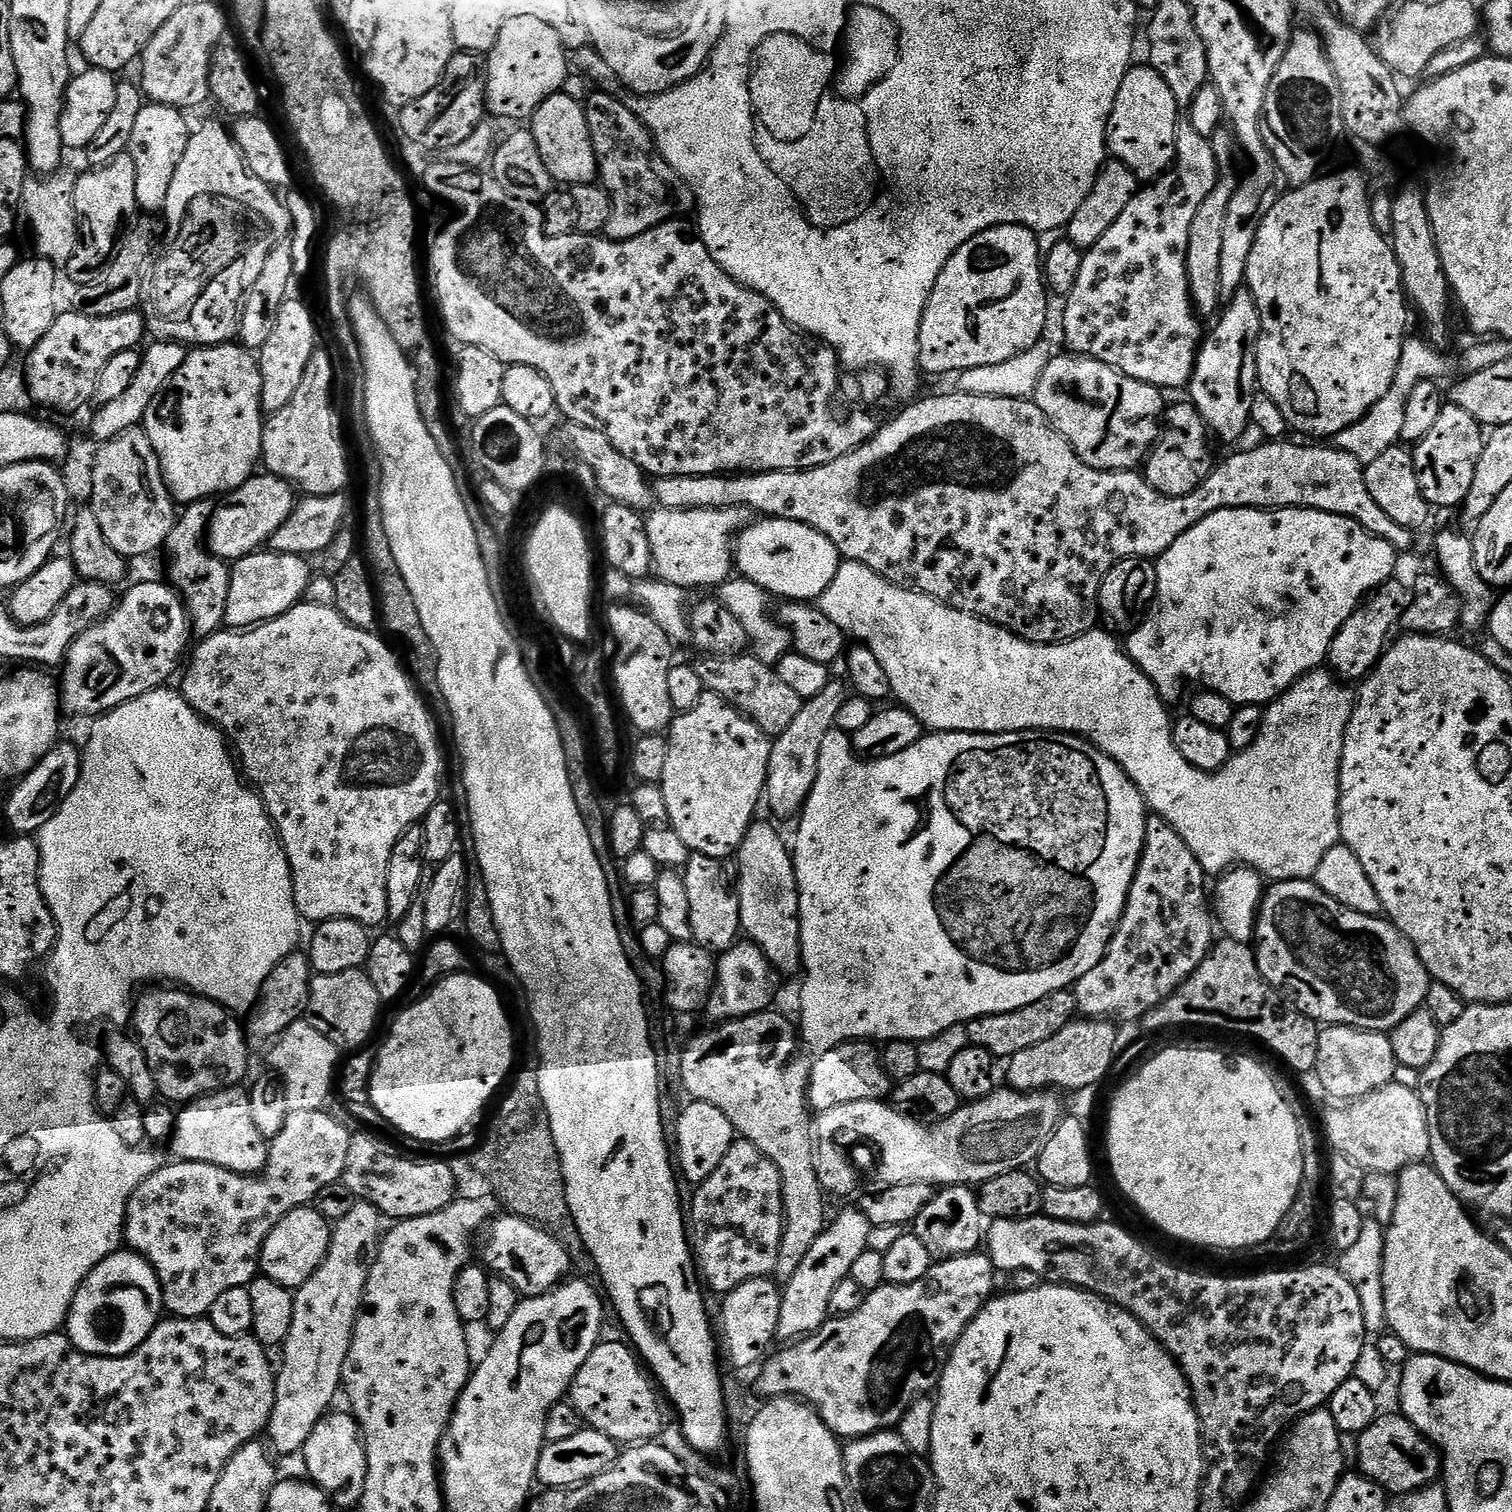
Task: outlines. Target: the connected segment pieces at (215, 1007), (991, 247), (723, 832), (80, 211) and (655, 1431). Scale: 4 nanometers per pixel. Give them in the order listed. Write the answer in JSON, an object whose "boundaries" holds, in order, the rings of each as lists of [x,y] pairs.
{"boundaries":[[[[152,986],[135,997],[130,1024],[136,1027],[135,1039],[140,1041],[146,1062],[150,1062],[157,1093],[165,1101],[176,1106],[187,1106],[216,1092],[227,1092],[241,1083],[239,1080],[248,1072],[250,1045],[241,1021],[239,1024],[236,1020],[239,1019],[221,1004],[180,986]]],[[[1003,224],[970,238],[970,242],[966,242],[966,246],[962,246],[952,255],[950,262],[946,262],[942,274],[938,274],[938,282],[934,282],[934,290],[926,302],[926,310],[918,334],[918,368],[921,373],[927,374],[929,372],[932,376],[944,376],[947,372],[959,374],[982,366],[998,366],[1002,362],[1030,350],[1035,344],[1041,343],[1043,336],[1040,335],[1043,334],[1044,327],[1048,324],[1050,293],[1044,283],[1042,248],[1040,252],[1040,244],[1036,240],[1039,240],[1037,233],[1033,232],[1031,228],[1023,228],[1020,224]]],[[[705,691],[694,710],[679,713],[673,719],[671,732],[672,736],[667,737],[666,770],[662,770],[658,785],[666,798],[668,824],[676,831],[678,838],[682,838],[689,853],[727,861],[728,855],[731,857],[738,852],[748,827],[757,819],[756,807],[759,804],[761,807],[768,783],[768,763],[772,749],[769,737],[754,721],[710,691]]],[[[123,152],[118,154],[118,158],[106,162],[106,166],[89,167],[87,171],[77,175],[73,192],[73,206],[79,220],[82,246],[77,247],[75,255],[66,263],[67,274],[79,286],[92,283],[100,275],[101,265],[115,253],[126,225],[138,212],[134,194],[138,170],[134,170],[132,156]]],[[[605,1339],[586,1358],[582,1370],[574,1378],[570,1389],[570,1403],[578,1410],[581,1421],[595,1432],[605,1432],[620,1446],[635,1446],[641,1442],[652,1442],[664,1428],[664,1408],[660,1405],[661,1393],[653,1377],[642,1367],[637,1353],[627,1343],[615,1344]]]]}

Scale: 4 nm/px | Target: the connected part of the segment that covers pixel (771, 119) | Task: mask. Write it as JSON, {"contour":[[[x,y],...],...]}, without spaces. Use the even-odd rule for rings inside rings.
{"contour":[[[771,35],[756,48],[753,56],[751,102],[757,121],[766,126],[776,141],[800,141],[813,128],[818,102],[829,91],[838,67],[837,59],[794,35]]]}

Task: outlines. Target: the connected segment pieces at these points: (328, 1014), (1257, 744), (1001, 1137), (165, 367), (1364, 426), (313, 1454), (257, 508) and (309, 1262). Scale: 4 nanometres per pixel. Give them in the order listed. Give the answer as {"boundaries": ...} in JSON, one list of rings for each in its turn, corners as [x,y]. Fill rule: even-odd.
{"boundaries":[[[[355,968],[342,974],[313,975],[306,1018],[310,1026],[314,1026],[318,1034],[326,1034],[326,1038],[330,1038],[336,1048],[360,1050],[376,1032],[380,1007],[380,995],[378,990],[374,990],[374,982],[370,982],[367,971]]],[[[844,560],[840,565],[838,574],[834,574],[834,582],[830,582],[830,586],[825,590],[818,601],[818,607],[826,614],[826,618],[830,618],[830,622],[834,622],[834,626],[841,628],[845,634],[845,637],[854,639],[853,641],[859,642],[863,647],[869,648],[874,654],[874,658],[878,658],[878,662],[882,662],[883,668],[886,670],[886,675],[890,678],[890,686],[892,687],[893,697],[908,711],[912,712],[920,723],[924,725],[925,729],[932,732],[943,732],[945,734],[979,734],[981,732],[1043,732],[1045,734],[1071,734],[1073,736],[1079,736],[1092,744],[1099,752],[1105,752],[1109,758],[1111,758],[1118,767],[1120,767],[1127,776],[1132,779],[1134,786],[1138,788],[1142,794],[1145,804],[1155,815],[1161,816],[1167,824],[1172,827],[1178,834],[1178,838],[1182,838],[1182,842],[1186,842],[1186,846],[1190,846],[1190,854],[1194,854],[1194,858],[1198,858],[1198,862],[1202,866],[1202,870],[1209,877],[1216,878],[1221,874],[1237,867],[1243,866],[1246,868],[1253,868],[1256,872],[1259,872],[1261,877],[1267,878],[1272,882],[1279,882],[1282,880],[1312,880],[1315,877],[1318,866],[1322,863],[1322,858],[1329,852],[1335,844],[1341,843],[1340,839],[1340,763],[1342,762],[1342,750],[1344,749],[1344,735],[1346,734],[1346,726],[1350,722],[1350,714],[1354,710],[1356,705],[1356,696],[1354,695],[1347,683],[1341,682],[1332,675],[1328,670],[1317,670],[1314,672],[1307,672],[1298,682],[1294,682],[1292,688],[1288,688],[1284,691],[1284,695],[1278,697],[1277,700],[1273,700],[1271,704],[1264,708],[1264,717],[1262,718],[1262,726],[1258,730],[1258,738],[1255,740],[1249,748],[1235,753],[1231,760],[1226,762],[1224,768],[1218,769],[1216,772],[1203,772],[1198,770],[1194,766],[1190,766],[1190,762],[1186,762],[1186,758],[1182,758],[1182,754],[1178,754],[1178,746],[1174,746],[1174,738],[1172,737],[1173,721],[1168,720],[1168,712],[1170,712],[1169,705],[1165,704],[1161,700],[1158,690],[1150,678],[1146,678],[1146,674],[1142,674],[1142,670],[1130,659],[1127,651],[1122,647],[1115,635],[1107,630],[1093,630],[1082,634],[1078,638],[1073,640],[1063,640],[1060,644],[1031,644],[1029,640],[1023,640],[1021,636],[1015,636],[1012,632],[1007,632],[1005,628],[999,628],[997,624],[990,623],[989,620],[981,620],[978,616],[971,616],[965,612],[959,612],[956,608],[949,608],[947,604],[944,604],[940,600],[935,600],[929,596],[924,596],[921,592],[917,592],[911,588],[900,588],[897,584],[892,584],[886,578],[882,578],[874,570],[870,570],[870,566],[862,566],[862,562],[854,562],[853,560]]],[[[994,1090],[986,1098],[981,1100],[973,1100],[965,1103],[954,1114],[937,1119],[927,1128],[924,1124],[919,1124],[916,1120],[911,1120],[911,1115],[902,1114],[901,1109],[893,1106],[891,1103],[883,1100],[867,1100],[866,1102],[845,1102],[843,1106],[834,1106],[834,1110],[826,1110],[819,1113],[814,1120],[814,1136],[818,1141],[818,1167],[823,1183],[826,1185],[829,1193],[836,1192],[840,1187],[852,1188],[856,1184],[856,1176],[852,1173],[852,1164],[844,1157],[844,1148],[852,1148],[855,1144],[869,1144],[876,1151],[876,1156],[880,1159],[880,1165],[877,1166],[876,1172],[880,1175],[880,1184],[887,1186],[890,1184],[909,1184],[910,1182],[922,1182],[923,1184],[931,1184],[933,1186],[951,1186],[954,1184],[963,1184],[965,1186],[979,1186],[990,1178],[998,1178],[1002,1174],[1010,1174],[1011,1172],[1019,1172],[1027,1169],[1029,1166],[1035,1165],[1040,1158],[1040,1151],[1046,1146],[1046,1142],[1054,1134],[1054,1130],[1059,1126],[1062,1113],[1060,1113],[1060,1100],[1055,1091],[1045,1090],[1043,1092],[1017,1092],[1015,1090]]],[[[156,340],[150,344],[143,349],[140,369],[134,383],[115,402],[106,402],[106,406],[93,411],[92,436],[96,442],[113,440],[126,430],[143,425],[146,410],[150,410],[150,402],[154,402],[158,390],[162,390],[162,386],[166,386],[166,382],[170,382],[170,378],[174,378],[178,370],[182,370],[182,362],[186,362],[189,353],[185,345],[176,344],[173,340]]],[[[1409,335],[1405,339],[1402,358],[1398,358],[1398,370],[1394,374],[1394,382],[1390,382],[1390,390],[1386,390],[1386,394],[1382,394],[1382,398],[1374,402],[1366,415],[1354,422],[1354,426],[1346,426],[1346,430],[1334,437],[1335,447],[1358,458],[1360,464],[1374,462],[1374,458],[1378,458],[1385,450],[1401,443],[1402,426],[1406,422],[1406,402],[1410,394],[1414,394],[1414,389],[1427,380],[1444,382],[1452,372],[1451,364],[1436,354],[1436,350],[1425,339],[1417,336]]],[[[347,1411],[335,1412],[330,1412],[315,1424],[304,1447],[302,1459],[308,1472],[307,1477],[333,1496],[339,1507],[341,1505],[350,1510],[360,1503],[364,1492],[368,1456],[364,1450],[362,1429],[355,1417]]],[[[253,474],[238,490],[227,493],[224,505],[217,507],[208,524],[206,547],[213,556],[225,562],[246,558],[252,552],[259,552],[271,541],[272,535],[286,518],[296,509],[297,489],[282,478],[271,474]]],[[[315,1206],[290,1210],[290,1214],[286,1214],[286,1218],[282,1218],[278,1226],[274,1226],[270,1238],[266,1238],[260,1255],[260,1272],[283,1288],[301,1288],[310,1278],[310,1274],[314,1274],[314,1270],[322,1266],[330,1250],[332,1230],[333,1225],[322,1218],[322,1214],[318,1214]]]]}

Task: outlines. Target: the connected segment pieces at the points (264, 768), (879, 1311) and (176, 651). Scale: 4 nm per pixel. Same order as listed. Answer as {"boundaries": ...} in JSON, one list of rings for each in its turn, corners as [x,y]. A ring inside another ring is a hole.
{"boundaries":[[[[308,603],[295,604],[286,614],[264,624],[257,624],[254,628],[244,631],[221,630],[199,641],[195,645],[196,653],[195,648],[191,653],[192,661],[191,656],[187,661],[188,669],[184,672],[184,681],[178,685],[178,691],[199,716],[217,725],[224,733],[229,745],[234,749],[235,759],[245,781],[260,793],[268,816],[286,850],[286,858],[290,862],[294,906],[298,914],[305,921],[312,920],[311,922],[346,918],[372,930],[375,929],[375,924],[388,920],[386,866],[390,866],[390,854],[394,854],[394,846],[398,846],[402,834],[417,827],[425,814],[441,799],[440,740],[436,737],[436,728],[432,725],[431,714],[428,713],[429,705],[414,687],[401,657],[392,654],[387,642],[379,640],[380,636],[375,632],[358,629],[328,604],[326,606]]],[[[983,1251],[971,1252],[965,1256],[958,1258],[950,1258],[949,1260],[941,1260],[933,1263],[932,1268],[918,1282],[913,1284],[889,1284],[884,1283],[881,1288],[867,1293],[862,1302],[862,1310],[858,1310],[849,1316],[838,1316],[829,1319],[828,1323],[820,1327],[818,1332],[805,1336],[804,1339],[789,1343],[781,1352],[773,1351],[759,1365],[756,1376],[755,1395],[761,1398],[779,1398],[781,1396],[791,1396],[799,1398],[812,1405],[816,1409],[817,1414],[822,1418],[822,1422],[831,1430],[837,1438],[855,1438],[858,1436],[873,1436],[876,1432],[892,1430],[899,1425],[902,1414],[906,1414],[906,1410],[910,1410],[910,1406],[915,1400],[920,1399],[925,1394],[932,1394],[940,1387],[940,1379],[944,1373],[944,1368],[948,1365],[948,1359],[952,1356],[952,1348],[958,1342],[958,1338],[962,1338],[962,1334],[966,1330],[966,1326],[976,1315],[984,1309],[988,1303],[992,1292],[992,1275],[994,1269],[992,1259]]],[[[156,580],[134,585],[125,596],[119,597],[116,607],[108,617],[86,630],[70,646],[62,665],[64,677],[60,684],[58,680],[58,695],[63,711],[95,718],[106,712],[113,712],[127,700],[165,687],[169,683],[168,679],[176,672],[176,663],[180,659],[183,661],[189,651],[188,640],[190,641],[188,609],[184,607],[180,593],[171,584],[159,584]]]]}

